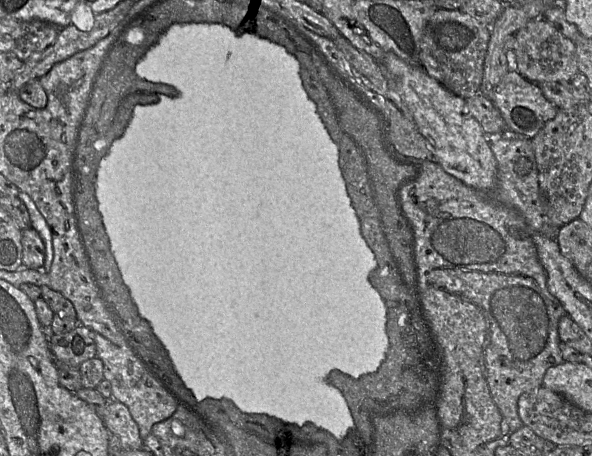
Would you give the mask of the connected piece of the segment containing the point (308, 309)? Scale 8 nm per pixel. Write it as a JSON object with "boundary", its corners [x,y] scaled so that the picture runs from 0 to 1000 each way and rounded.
{"boundary":[[[297,53],[285,61],[269,96],[230,145],[228,156],[236,169],[253,178],[287,184],[302,200],[302,213],[297,217],[284,215],[270,204],[270,224],[265,230],[230,232],[226,237],[218,276],[209,296],[189,316],[182,340],[169,357],[164,384],[162,428],[167,463],[174,474],[179,509],[186,524],[188,550],[206,599],[208,614],[220,634],[221,649],[233,673],[236,691],[257,711],[262,732],[280,761],[301,820],[311,842],[326,860],[331,877],[338,879],[346,873],[385,875],[410,904],[451,908],[500,930],[527,928],[552,945],[568,963],[579,961],[596,939],[598,928],[586,884],[578,868],[583,840],[591,838],[591,831],[581,825],[576,814],[596,829],[605,829],[639,807],[655,763],[655,741],[650,721],[652,671],[640,643],[622,616],[622,601],[635,586],[633,559],[610,515],[605,476],[593,450],[591,432],[586,425],[583,399],[571,364],[571,325],[557,303],[535,250],[532,228],[522,217],[510,189],[503,134],[471,99],[449,92],[434,81],[400,83],[387,61],[375,55]]]}

